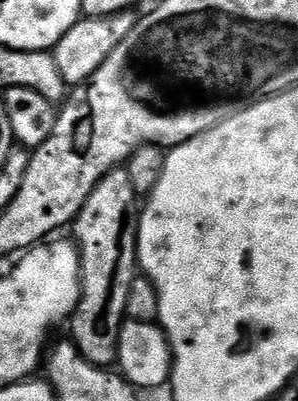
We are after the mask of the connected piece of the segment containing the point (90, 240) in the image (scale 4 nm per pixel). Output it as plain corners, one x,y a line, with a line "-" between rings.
116,170
103,177
103,181
93,190
85,206
73,221
75,236
73,240
81,249
83,266
83,296
75,307
74,316
70,317
71,336
79,353
98,368
110,369
119,358
119,331
123,321
128,319
127,303
129,290
133,286
139,268
139,213
141,211
141,193
133,186
132,179
126,170

